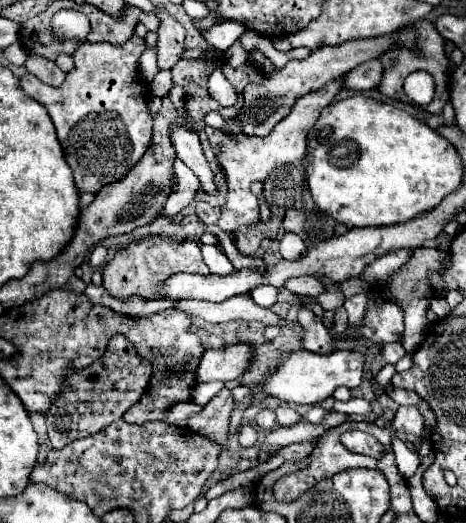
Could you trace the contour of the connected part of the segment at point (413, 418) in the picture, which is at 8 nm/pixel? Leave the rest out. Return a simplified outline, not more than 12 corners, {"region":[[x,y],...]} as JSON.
{"region":[[400,407],[390,423],[398,433],[420,435],[424,417],[420,409]]}

